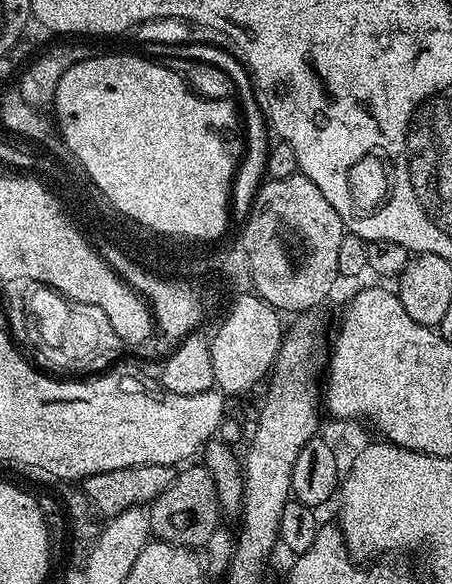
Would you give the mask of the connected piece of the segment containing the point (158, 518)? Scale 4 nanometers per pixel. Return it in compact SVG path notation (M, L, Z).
M204 465L188 467L181 469L186 471L178 470L173 476L172 485L148 504L149 530L162 543L201 549L219 526L217 490L211 473Z

